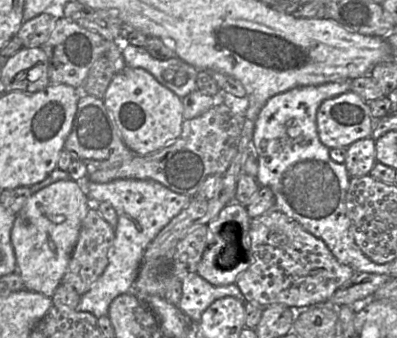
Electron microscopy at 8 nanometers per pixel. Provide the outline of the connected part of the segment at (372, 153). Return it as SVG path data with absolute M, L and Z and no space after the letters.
M372 137L357 140L346 148L344 164L351 177L370 174L376 162L376 141Z

